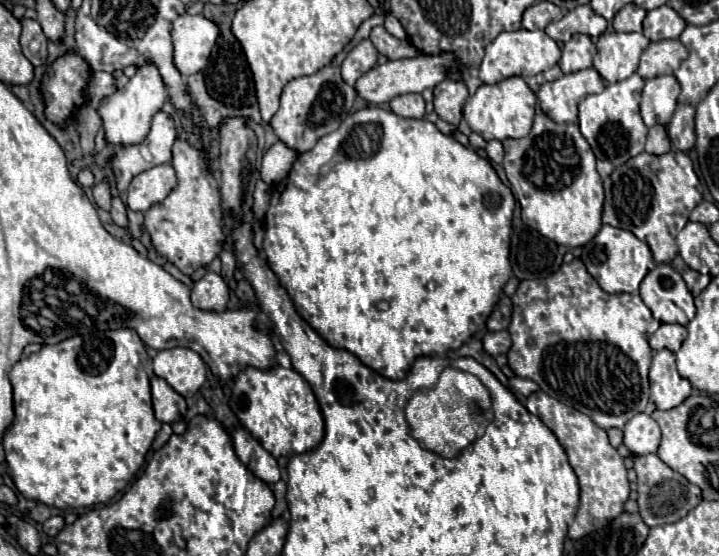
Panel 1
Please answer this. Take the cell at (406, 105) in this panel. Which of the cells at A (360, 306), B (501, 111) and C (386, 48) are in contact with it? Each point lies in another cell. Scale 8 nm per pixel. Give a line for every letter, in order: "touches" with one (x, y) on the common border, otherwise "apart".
A: touches (403, 116)
B: apart
C: apart

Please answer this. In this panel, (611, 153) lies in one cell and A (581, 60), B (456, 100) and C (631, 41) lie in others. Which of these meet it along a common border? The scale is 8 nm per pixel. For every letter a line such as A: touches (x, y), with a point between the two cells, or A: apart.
A: apart
B: apart
C: touches (621, 80)

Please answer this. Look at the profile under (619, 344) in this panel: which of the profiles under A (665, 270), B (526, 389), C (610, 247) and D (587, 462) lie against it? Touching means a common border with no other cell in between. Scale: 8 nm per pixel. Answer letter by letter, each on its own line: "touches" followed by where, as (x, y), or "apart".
A: touches (649, 308)
B: touches (528, 378)
C: touches (598, 282)
D: touches (573, 408)

